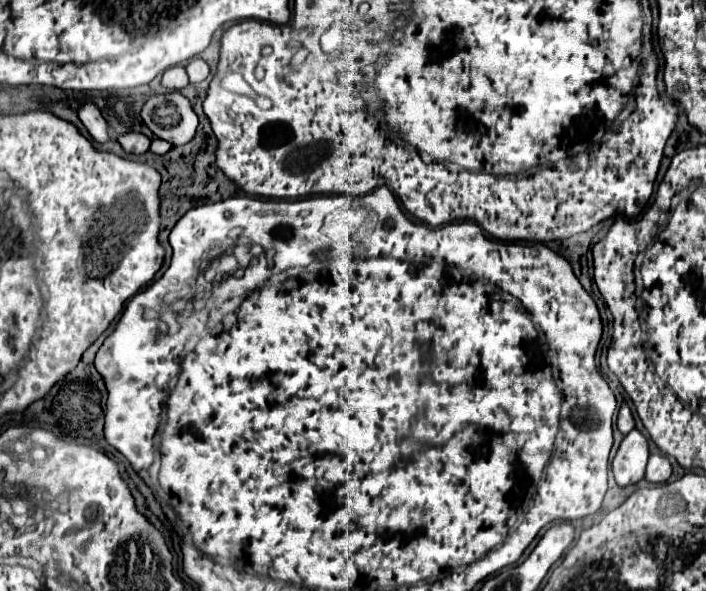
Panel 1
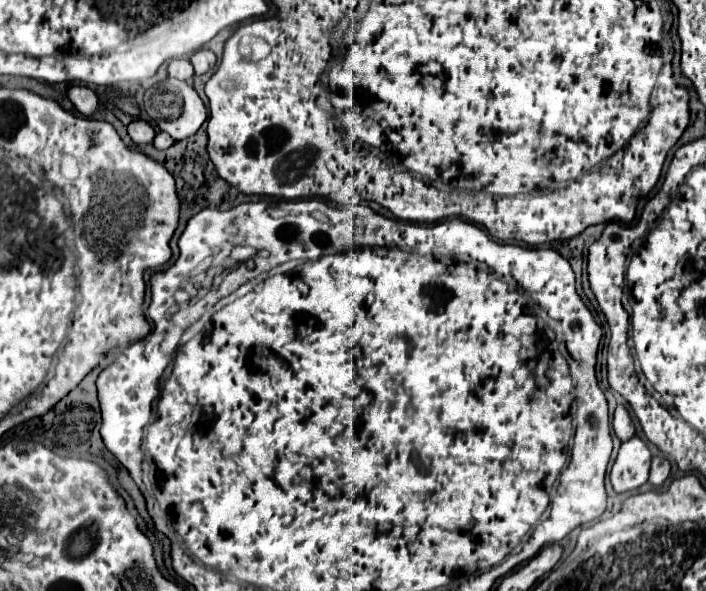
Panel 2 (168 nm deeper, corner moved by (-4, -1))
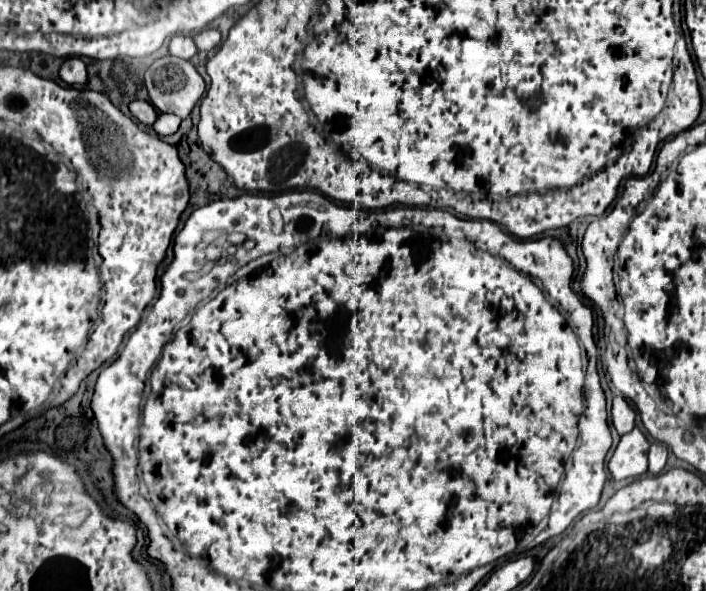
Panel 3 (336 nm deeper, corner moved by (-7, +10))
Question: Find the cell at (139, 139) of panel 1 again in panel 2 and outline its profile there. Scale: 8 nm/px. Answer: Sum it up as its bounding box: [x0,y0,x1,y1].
[128,120,156,144]

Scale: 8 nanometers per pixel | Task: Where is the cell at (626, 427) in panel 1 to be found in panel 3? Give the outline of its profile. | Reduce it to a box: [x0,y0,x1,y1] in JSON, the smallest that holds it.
[611,395,635,435]

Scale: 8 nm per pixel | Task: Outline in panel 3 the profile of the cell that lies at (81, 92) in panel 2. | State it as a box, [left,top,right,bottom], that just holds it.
[59,57,87,85]

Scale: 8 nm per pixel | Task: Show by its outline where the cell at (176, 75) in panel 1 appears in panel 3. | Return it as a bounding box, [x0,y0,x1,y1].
[169,35,197,59]

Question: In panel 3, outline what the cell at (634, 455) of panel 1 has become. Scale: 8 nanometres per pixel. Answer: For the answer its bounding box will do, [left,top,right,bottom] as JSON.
[607,427,647,481]

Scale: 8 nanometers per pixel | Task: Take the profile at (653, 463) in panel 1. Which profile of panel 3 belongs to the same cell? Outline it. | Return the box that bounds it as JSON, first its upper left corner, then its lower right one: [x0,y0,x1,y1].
[647,443,667,475]

